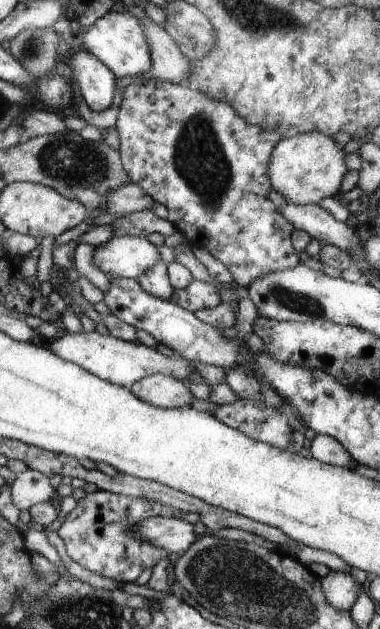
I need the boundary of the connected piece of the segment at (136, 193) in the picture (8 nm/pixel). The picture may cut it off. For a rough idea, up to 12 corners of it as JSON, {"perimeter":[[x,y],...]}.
{"perimeter":[[130,182],[112,190],[107,211],[152,211],[154,198]]}

